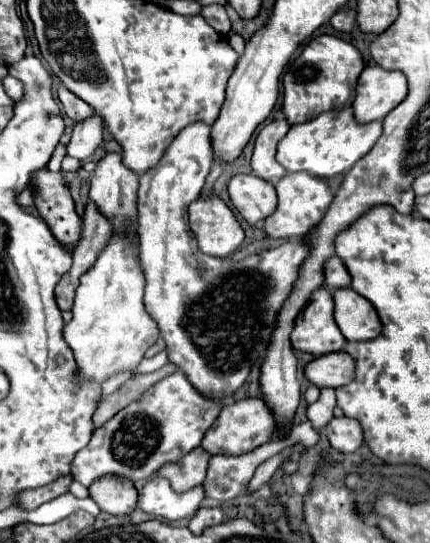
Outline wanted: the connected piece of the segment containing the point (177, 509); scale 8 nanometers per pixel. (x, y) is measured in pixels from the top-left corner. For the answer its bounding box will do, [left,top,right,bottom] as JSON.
[139,476,205,520]

